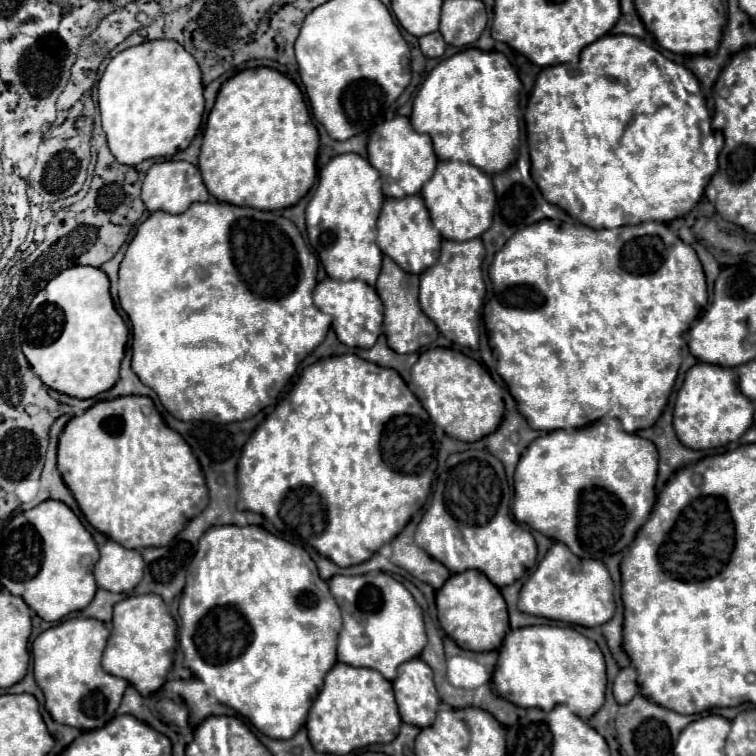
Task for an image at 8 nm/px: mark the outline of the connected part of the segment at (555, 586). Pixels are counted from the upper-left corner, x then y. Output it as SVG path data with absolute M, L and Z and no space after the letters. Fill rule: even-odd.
M555 542L539 562L537 570L531 574L531 578L523 584L519 594L519 610L565 624L595 628L611 620L611 616L615 614L613 580L603 562L581 560L577 568L577 558L571 554L571 550L567 550L567 546L563 546L561 542Z

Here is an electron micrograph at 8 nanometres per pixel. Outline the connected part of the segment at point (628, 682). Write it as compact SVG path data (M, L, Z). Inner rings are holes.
M629 666L619 670L615 682L613 682L613 696L619 704L627 704L635 694L639 692L637 688L637 672Z

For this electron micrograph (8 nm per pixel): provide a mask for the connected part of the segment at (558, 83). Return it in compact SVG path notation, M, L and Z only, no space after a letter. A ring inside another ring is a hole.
M607 34L583 50L577 70L571 66L549 66L549 68L541 70L541 74L537 78L539 78L539 82L535 80L535 86L533 86L524 112L524 121L528 131L531 176L535 178L535 184L539 186L539 190L543 194L543 198L547 198L547 202L559 206L561 210L565 210L569 216L573 216L581 224L601 230L601 228L619 228L625 224L641 224L647 220L671 222L675 218L685 216L701 200L707 182L718 169L718 157L724 145L724 136L720 131L719 135L709 134L712 132L711 118L701 92L700 82L685 66L667 59L661 52L647 46L643 40L639 40L635 36ZM635 86L639 86L639 94L633 96L631 90ZM643 98L651 98L651 102L639 104Z

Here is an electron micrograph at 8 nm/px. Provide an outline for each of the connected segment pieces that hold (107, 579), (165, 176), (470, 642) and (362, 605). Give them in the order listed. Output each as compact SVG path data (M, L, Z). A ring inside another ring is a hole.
M107 540L101 546L101 558L95 564L93 572L95 572L95 580L97 580L99 588L105 588L105 590L115 592L115 594L131 592L143 578L143 558L141 558L141 554L137 550L127 550L121 544L117 544L113 540Z
M165 160L153 164L143 180L143 190L141 190L141 200L149 212L161 210L167 214L181 214L183 210L187 210L187 206L191 206L191 202L207 202L209 198L211 196L203 184L199 168L179 160Z
M479 570L451 574L451 578L437 590L437 616L447 636L463 650L473 652L499 650L505 634L509 632L505 600L499 588L493 586L485 574L479 574Z
M389 574L333 576L329 580L333 598L343 616L343 628L337 636L337 660L349 666L365 666L393 680L397 666L417 658L427 644L421 606L411 592Z

